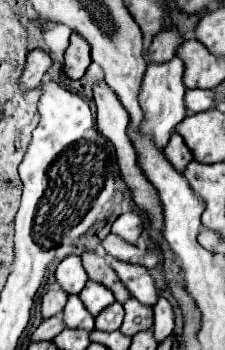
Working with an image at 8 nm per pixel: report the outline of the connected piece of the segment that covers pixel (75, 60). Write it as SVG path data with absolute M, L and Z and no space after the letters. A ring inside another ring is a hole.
M74 31L70 37L70 47L66 49L66 55L64 55L64 73L70 79L80 79L86 73L90 63L92 59L90 59L88 41L82 35L76 35Z

